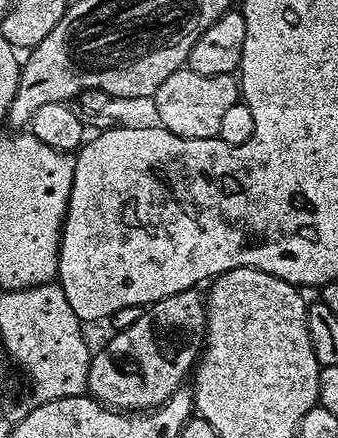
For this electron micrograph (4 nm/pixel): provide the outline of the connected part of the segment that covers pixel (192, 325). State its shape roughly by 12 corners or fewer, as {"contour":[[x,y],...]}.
{"contour":[[178,292],[91,355],[87,393],[151,412],[193,373],[208,325]]}

